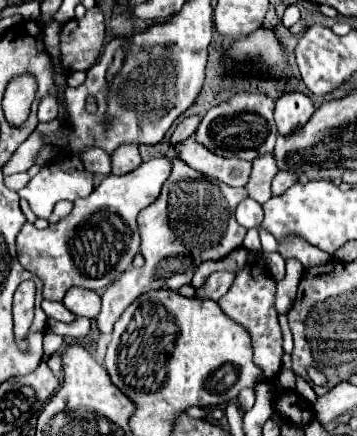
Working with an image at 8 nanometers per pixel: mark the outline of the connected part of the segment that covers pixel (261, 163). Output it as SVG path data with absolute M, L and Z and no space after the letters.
M265 154L265 156L259 156L257 160L253 160L251 176L249 176L249 182L245 186L249 198L257 200L259 204L267 202L271 198L271 190L269 190L271 180L277 172L279 172L279 168L275 166L273 154Z

